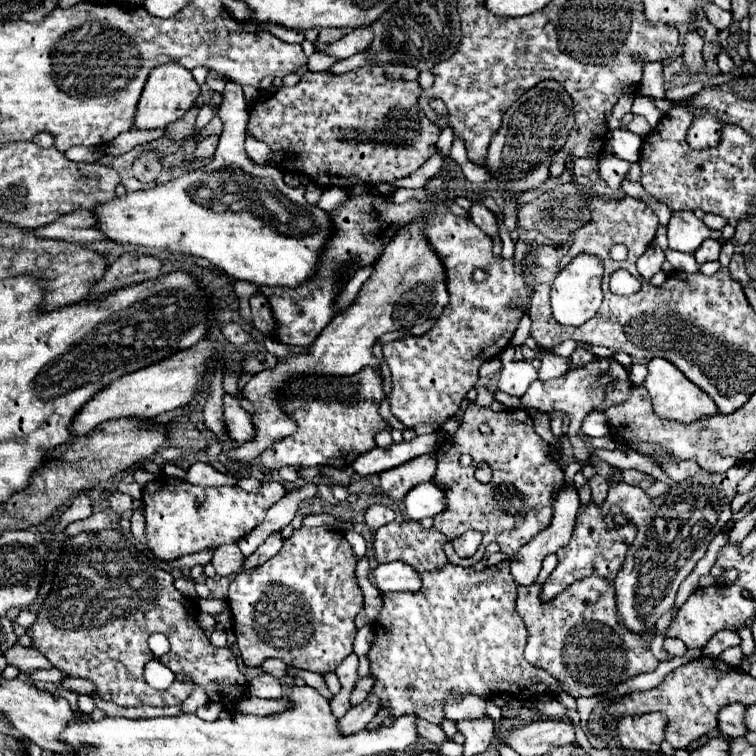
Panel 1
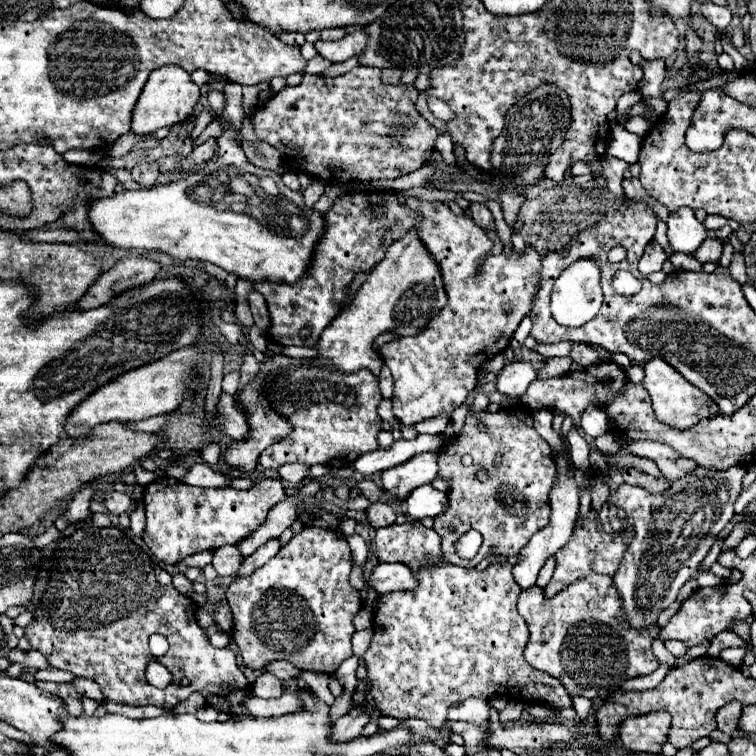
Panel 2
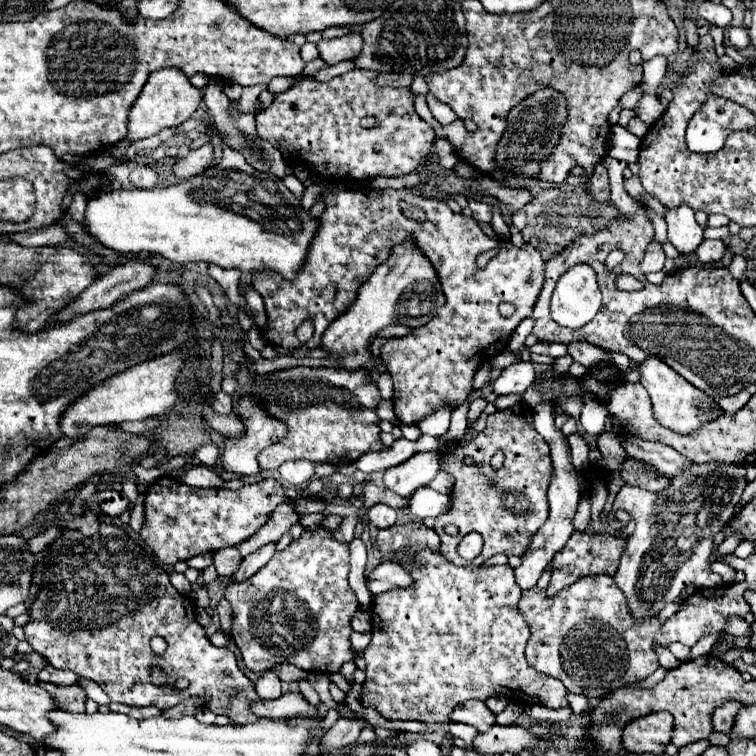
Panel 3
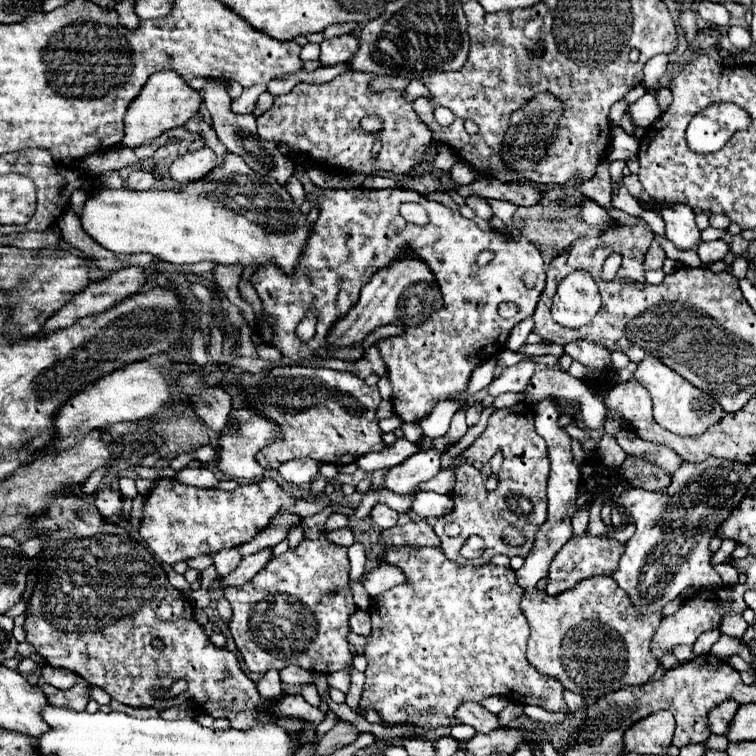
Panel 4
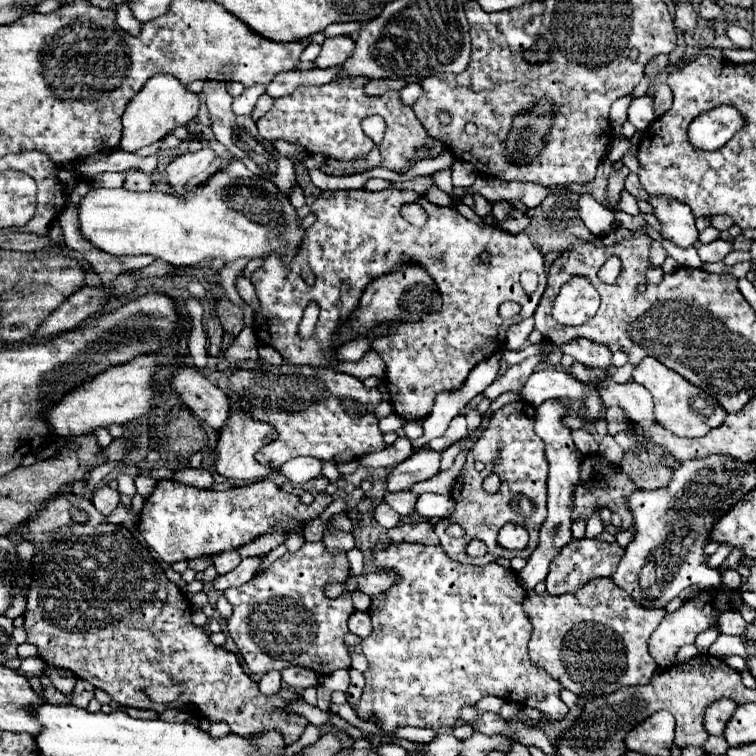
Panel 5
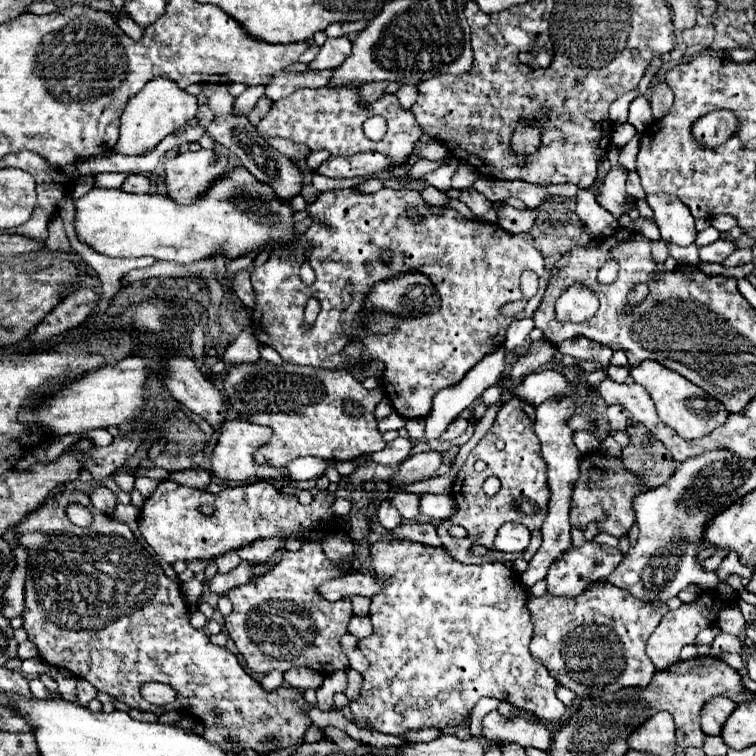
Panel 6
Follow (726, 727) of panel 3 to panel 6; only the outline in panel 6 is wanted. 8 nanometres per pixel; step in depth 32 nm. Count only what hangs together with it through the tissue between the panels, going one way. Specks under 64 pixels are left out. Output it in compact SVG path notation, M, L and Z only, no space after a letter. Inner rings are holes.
M728 698L710 700L710 702L704 706L704 712L702 712L702 730L704 730L706 734L720 736L722 726L724 726L724 722L728 720L728 716L734 712L734 708L736 708L736 702L728 700Z

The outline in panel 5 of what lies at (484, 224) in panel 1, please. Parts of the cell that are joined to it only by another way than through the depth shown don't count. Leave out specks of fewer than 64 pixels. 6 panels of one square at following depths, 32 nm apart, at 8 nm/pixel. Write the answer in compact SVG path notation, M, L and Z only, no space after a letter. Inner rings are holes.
M466 194L466 196L462 198L462 202L464 202L466 206L470 206L480 218L486 218L486 216L492 214L492 204L490 204L486 198L482 198L480 194Z

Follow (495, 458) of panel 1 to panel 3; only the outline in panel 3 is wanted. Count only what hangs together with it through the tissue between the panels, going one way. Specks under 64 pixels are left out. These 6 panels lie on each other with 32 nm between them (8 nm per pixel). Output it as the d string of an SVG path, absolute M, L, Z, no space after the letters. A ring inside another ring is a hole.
M522 402L512 408L490 414L486 418L486 430L480 434L474 434L470 442L466 444L452 442L452 446L444 450L440 458L440 470L454 478L454 488L450 494L452 508L442 516L438 516L434 526L434 530L442 540L442 546L440 546L442 556L454 562L456 566L480 566L484 560L488 560L494 554L520 556L528 548L532 536L548 518L546 492L552 478L550 462L552 462L550 448L544 442L544 438L534 430L532 408L526 408L526 404ZM496 452L504 452L504 464L498 470L492 468L490 464ZM464 456L470 456L474 464L466 466L462 462ZM446 524L456 524L458 534L456 536L446 534L444 530ZM468 532L478 532L484 538L484 548L480 556L476 556L470 562L460 558L456 552L458 542Z

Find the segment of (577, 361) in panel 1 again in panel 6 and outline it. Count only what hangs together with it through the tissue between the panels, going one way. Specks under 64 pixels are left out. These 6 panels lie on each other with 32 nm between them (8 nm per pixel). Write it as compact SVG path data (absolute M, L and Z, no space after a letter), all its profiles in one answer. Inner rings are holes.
M572 338L572 340L566 340L560 344L558 352L562 354L568 354L580 362L598 362L602 366L608 366L610 364L610 358L612 358L612 350L604 344L598 344L598 342L592 342L588 338Z

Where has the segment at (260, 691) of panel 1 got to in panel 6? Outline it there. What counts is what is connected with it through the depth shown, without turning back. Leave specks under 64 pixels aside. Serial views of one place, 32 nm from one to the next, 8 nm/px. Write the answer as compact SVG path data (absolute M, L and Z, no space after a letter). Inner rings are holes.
M268 672L268 674L262 678L260 686L264 686L266 692L272 692L272 690L276 690L276 688L282 686L282 680L284 680L284 678L282 678L280 672Z

